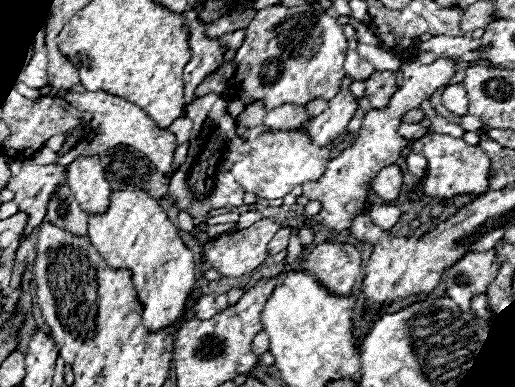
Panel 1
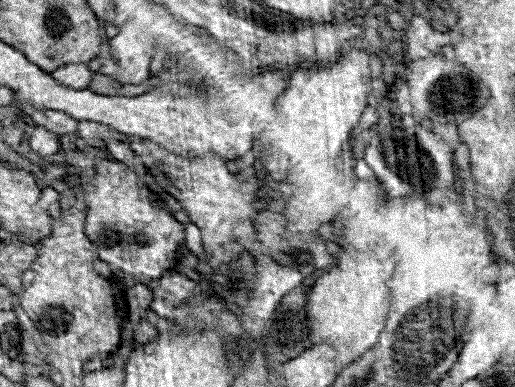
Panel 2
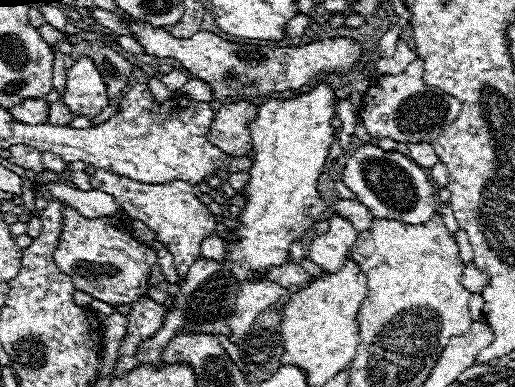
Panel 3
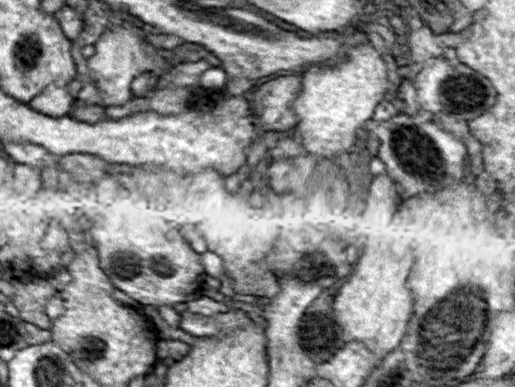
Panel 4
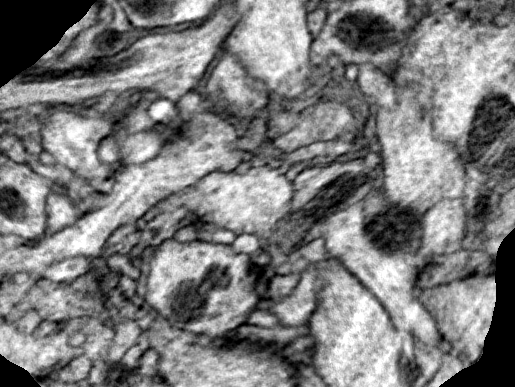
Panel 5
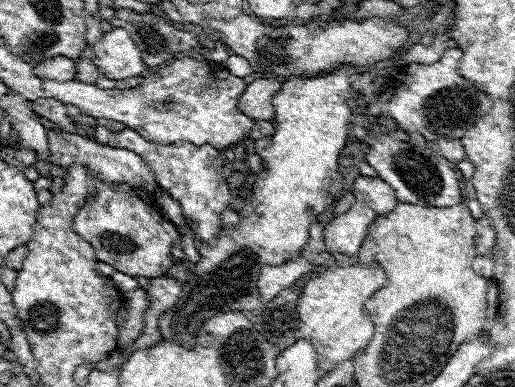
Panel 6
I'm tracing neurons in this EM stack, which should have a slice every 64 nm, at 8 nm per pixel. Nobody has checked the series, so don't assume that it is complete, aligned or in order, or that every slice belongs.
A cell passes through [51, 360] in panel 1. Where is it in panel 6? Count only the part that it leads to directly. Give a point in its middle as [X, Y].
[459, 370]

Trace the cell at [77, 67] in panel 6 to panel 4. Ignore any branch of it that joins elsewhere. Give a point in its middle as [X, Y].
[89, 114]

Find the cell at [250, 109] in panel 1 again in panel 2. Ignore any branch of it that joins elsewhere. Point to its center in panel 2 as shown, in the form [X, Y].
[194, 241]

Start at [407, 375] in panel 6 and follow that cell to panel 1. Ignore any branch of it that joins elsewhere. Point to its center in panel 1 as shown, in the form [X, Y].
[116, 369]

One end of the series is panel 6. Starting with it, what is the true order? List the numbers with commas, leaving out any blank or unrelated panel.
6, 3, 2, 4, 5, 1

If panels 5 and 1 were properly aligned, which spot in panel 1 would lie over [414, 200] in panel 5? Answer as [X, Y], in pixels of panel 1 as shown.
[123, 192]

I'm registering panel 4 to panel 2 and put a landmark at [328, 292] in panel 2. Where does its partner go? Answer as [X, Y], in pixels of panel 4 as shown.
[349, 299]

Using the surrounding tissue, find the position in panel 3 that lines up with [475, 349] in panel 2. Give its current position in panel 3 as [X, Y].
[454, 353]

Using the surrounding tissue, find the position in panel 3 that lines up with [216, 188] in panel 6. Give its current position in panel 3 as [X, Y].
[192, 217]

